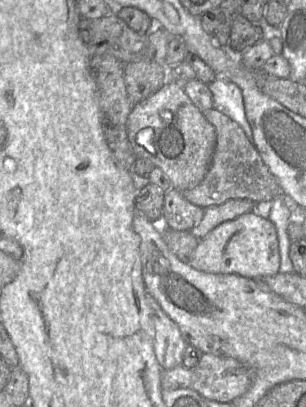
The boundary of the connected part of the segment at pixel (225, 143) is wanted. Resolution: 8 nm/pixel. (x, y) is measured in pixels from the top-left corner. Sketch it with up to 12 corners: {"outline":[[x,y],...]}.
{"outline":[[214,108],[216,146],[205,178],[181,191],[206,209],[281,192],[243,129]]}

